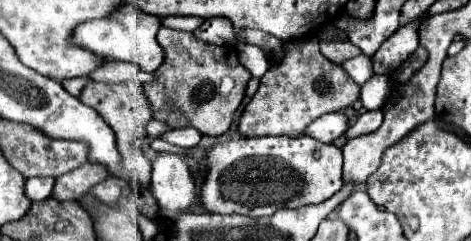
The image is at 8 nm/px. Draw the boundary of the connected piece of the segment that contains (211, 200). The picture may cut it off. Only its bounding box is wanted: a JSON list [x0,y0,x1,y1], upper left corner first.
[199,136,341,218]

